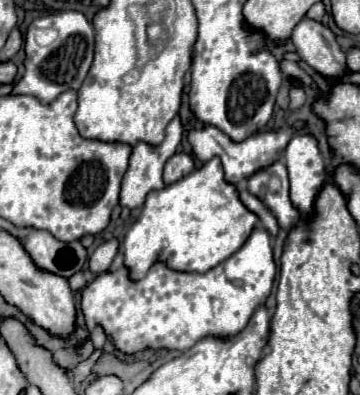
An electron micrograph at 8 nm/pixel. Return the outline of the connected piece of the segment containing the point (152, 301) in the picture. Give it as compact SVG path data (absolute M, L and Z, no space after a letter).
M255 227L239 251L207 273L179 273L163 263L155 263L141 281L131 281L125 267L115 273L101 273L101 277L83 289L87 329L93 331L99 323L115 341L117 349L125 353L147 347L185 351L207 335L231 337L265 303L273 287L275 271L271 235L263 227Z

